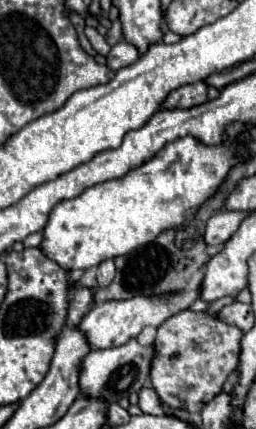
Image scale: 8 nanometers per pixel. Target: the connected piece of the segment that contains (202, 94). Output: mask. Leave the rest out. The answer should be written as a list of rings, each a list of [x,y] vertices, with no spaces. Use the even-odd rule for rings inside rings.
[[[196,82],[196,84],[188,84],[184,88],[176,88],[176,92],[168,94],[168,100],[164,100],[164,104],[160,104],[160,108],[168,108],[168,110],[188,110],[194,106],[204,104],[206,98],[206,84],[204,82]]]

